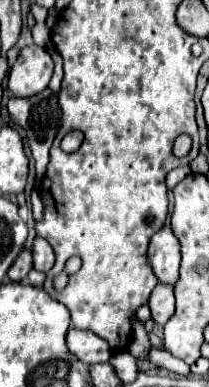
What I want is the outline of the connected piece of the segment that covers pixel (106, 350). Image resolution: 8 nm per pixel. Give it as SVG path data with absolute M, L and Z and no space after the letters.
M71 327L67 333L67 347L73 355L77 355L83 363L103 363L111 357L111 347L105 339L99 339L99 335L83 329Z

